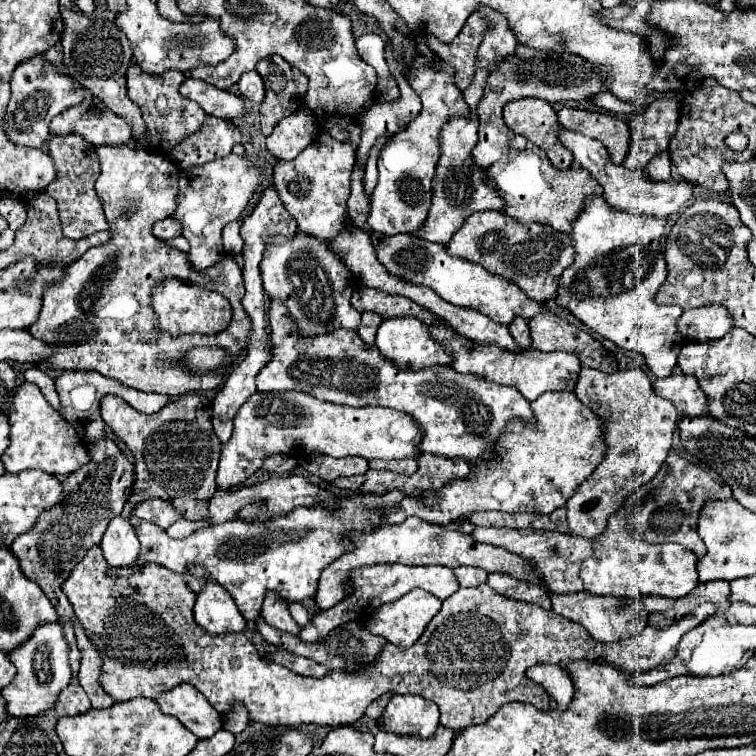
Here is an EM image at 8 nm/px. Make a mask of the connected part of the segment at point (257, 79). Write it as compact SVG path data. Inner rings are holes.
M257 71L245 73L245 75L239 79L237 87L239 87L239 93L241 93L245 99L251 99L251 101L257 101L257 103L261 103L261 101L265 99L263 79L261 79L261 75L259 75Z

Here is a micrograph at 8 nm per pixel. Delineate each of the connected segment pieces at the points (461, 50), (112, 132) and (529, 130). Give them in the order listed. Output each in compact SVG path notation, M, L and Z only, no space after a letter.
M473 13L451 43L441 43L433 35L425 37L431 51L435 51L435 55L455 67L455 85L461 91L471 85L471 79L475 75L475 55L487 27L487 19L483 19L479 13Z
M85 89L85 101L57 115L51 121L51 135L77 133L91 145L125 145L131 139L131 127L127 121L105 107Z
M517 99L505 105L503 117L507 127L523 135L529 143L537 145L539 149L545 149L549 161L557 169L567 169L573 163L571 151L557 139L559 121L557 113L547 101L541 99Z

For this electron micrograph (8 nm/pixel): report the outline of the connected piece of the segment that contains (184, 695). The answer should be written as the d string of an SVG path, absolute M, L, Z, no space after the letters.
M183 683L153 699L159 709L179 719L197 739L211 737L223 727L223 717L209 705L209 701L191 685Z

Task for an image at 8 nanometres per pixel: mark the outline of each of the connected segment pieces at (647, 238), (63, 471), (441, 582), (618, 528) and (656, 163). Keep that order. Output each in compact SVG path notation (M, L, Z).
M603 197L587 199L571 233L575 263L563 271L555 297L561 307L567 307L583 325L601 337L645 355L647 367L655 377L671 375L683 343L675 327L683 309L655 303L655 295L667 279L661 249L665 225L667 219L613 211Z
M23 383L17 389L9 409L9 423L11 423L11 445L1 457L7 471L21 473L27 469L41 469L51 475L69 475L89 463L87 445L81 443L73 425L67 423L59 415L59 411L55 411L47 403L37 385Z
M401 563L371 565L371 567L361 567L361 569L351 571L347 583L349 583L347 599L343 599L341 603L337 603L331 609L317 609L317 607L313 609L311 621L305 627L301 627L301 633L299 633L299 637L305 643L315 643L317 639L325 637L329 631L333 631L335 627L339 627L343 623L349 623L349 621L355 621L355 619L365 621L379 605L397 601L411 589L429 591L431 595L435 595L441 601L445 601L449 595L453 595L459 589L459 583L457 583L457 579L453 575L453 569L439 567L439 565L429 565L429 567L423 567L423 565L415 567L415 565L401 565Z
M623 507L611 515L609 525L603 535L595 539L593 557L589 557L581 567L581 579L585 581L585 591L591 595L613 595L613 597L641 597L641 595L661 595L679 599L697 587L697 557L677 543L649 545L637 541L629 531L629 519L635 509Z
M663 151L663 155L655 157L653 163L647 165L645 173L647 173L653 181L667 181L667 179L671 179L671 171L669 171L669 167L671 167L669 155L667 155L667 151Z

